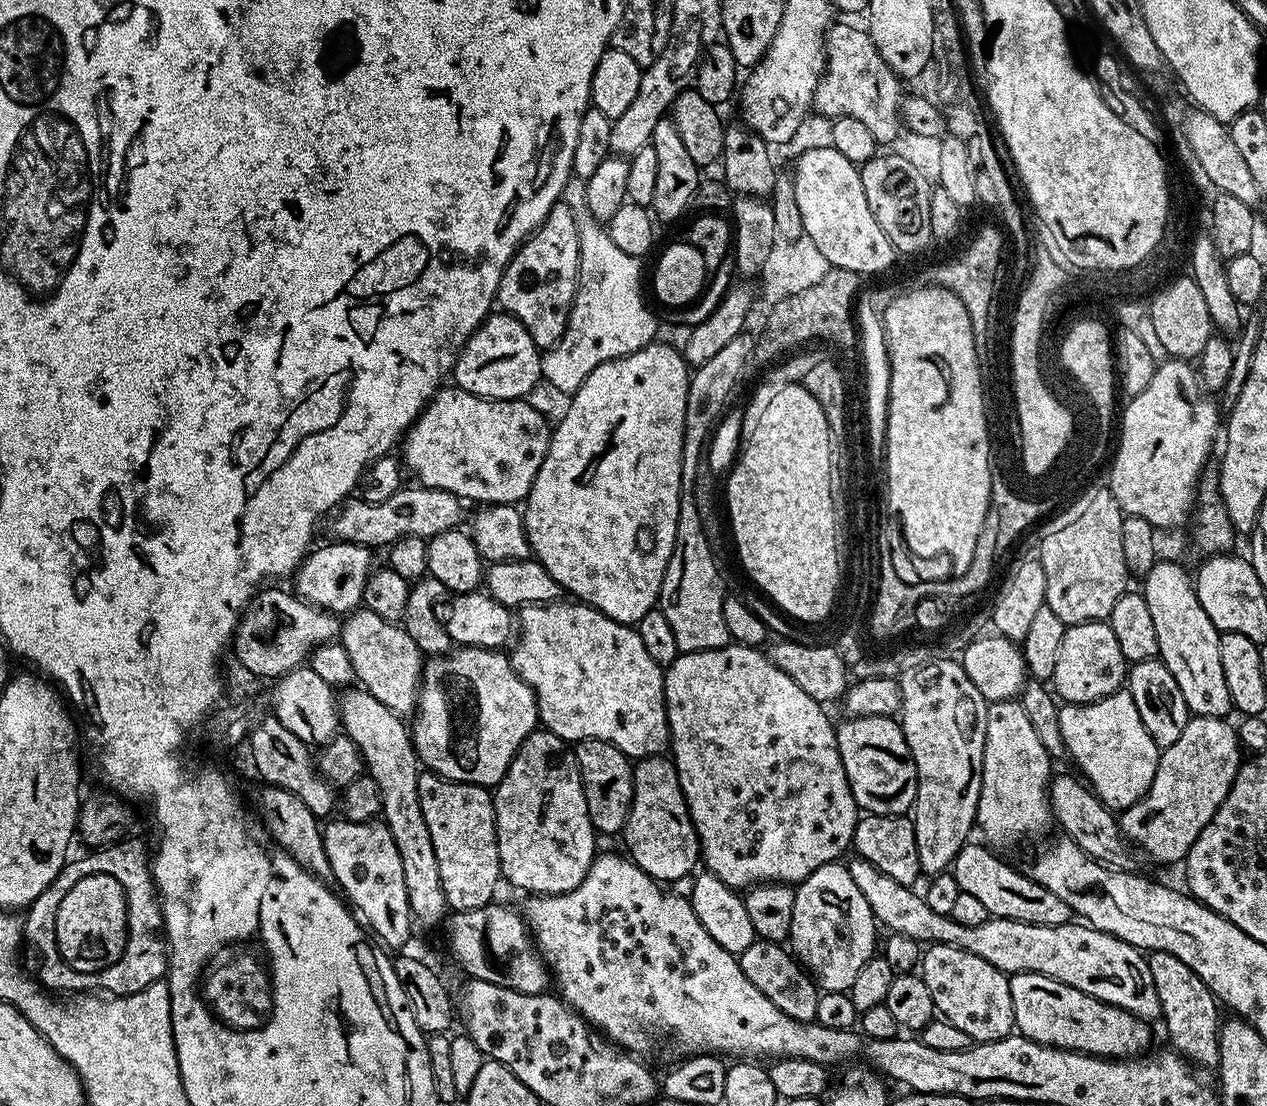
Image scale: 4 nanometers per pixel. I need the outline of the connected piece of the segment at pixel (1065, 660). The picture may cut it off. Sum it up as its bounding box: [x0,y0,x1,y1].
[1050,620,1126,704]

